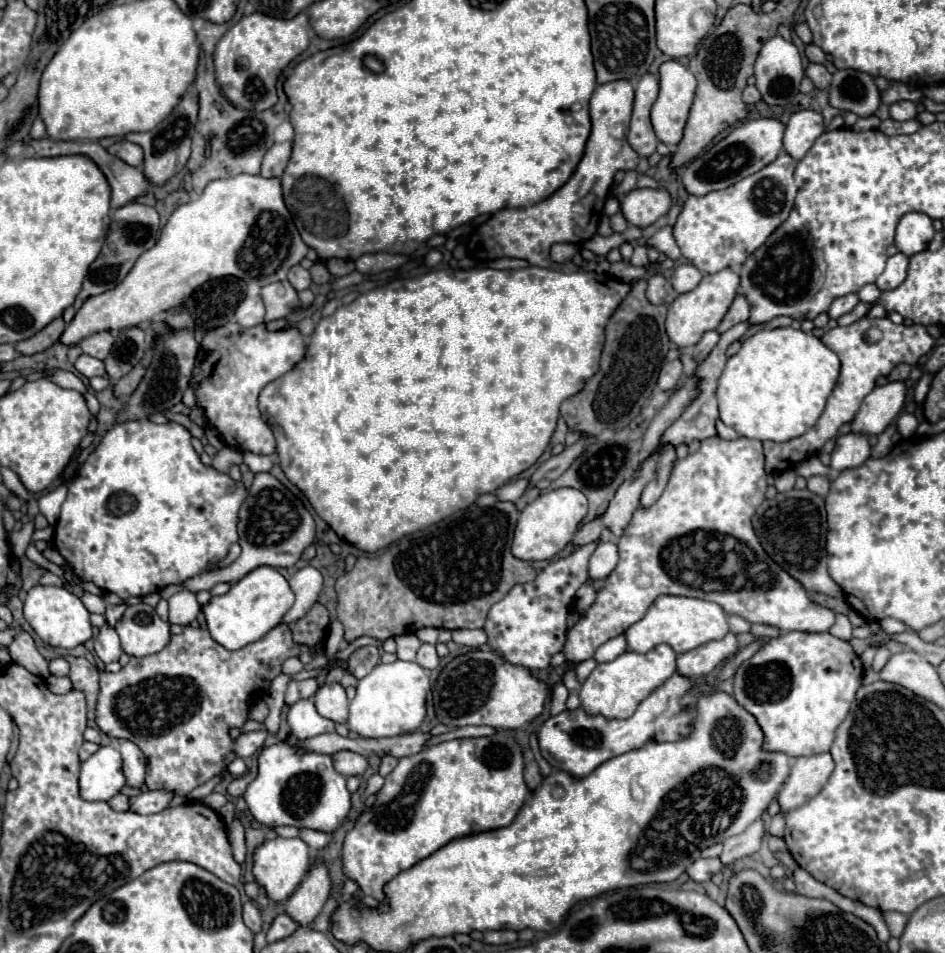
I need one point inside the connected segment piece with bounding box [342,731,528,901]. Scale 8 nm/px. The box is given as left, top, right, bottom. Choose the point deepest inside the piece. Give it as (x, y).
(467, 786)

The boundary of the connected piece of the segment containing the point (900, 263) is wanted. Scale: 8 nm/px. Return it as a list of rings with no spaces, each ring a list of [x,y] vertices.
[[[896,253],[894,257],[888,257],[884,273],[876,279],[876,285],[880,291],[890,291],[896,289],[904,279],[906,279],[906,269],[908,269],[908,257],[902,253]]]

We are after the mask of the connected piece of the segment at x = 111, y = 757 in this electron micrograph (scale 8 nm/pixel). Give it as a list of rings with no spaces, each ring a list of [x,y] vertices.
[[[100,747],[80,769],[80,797],[84,801],[108,801],[126,785],[120,753],[114,747]]]

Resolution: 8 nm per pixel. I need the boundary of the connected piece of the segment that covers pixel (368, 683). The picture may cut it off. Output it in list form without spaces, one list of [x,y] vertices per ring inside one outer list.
[[[414,661],[378,663],[370,675],[358,681],[356,697],[350,703],[348,727],[360,737],[396,737],[412,733],[426,717],[426,695],[430,679],[424,667]]]

